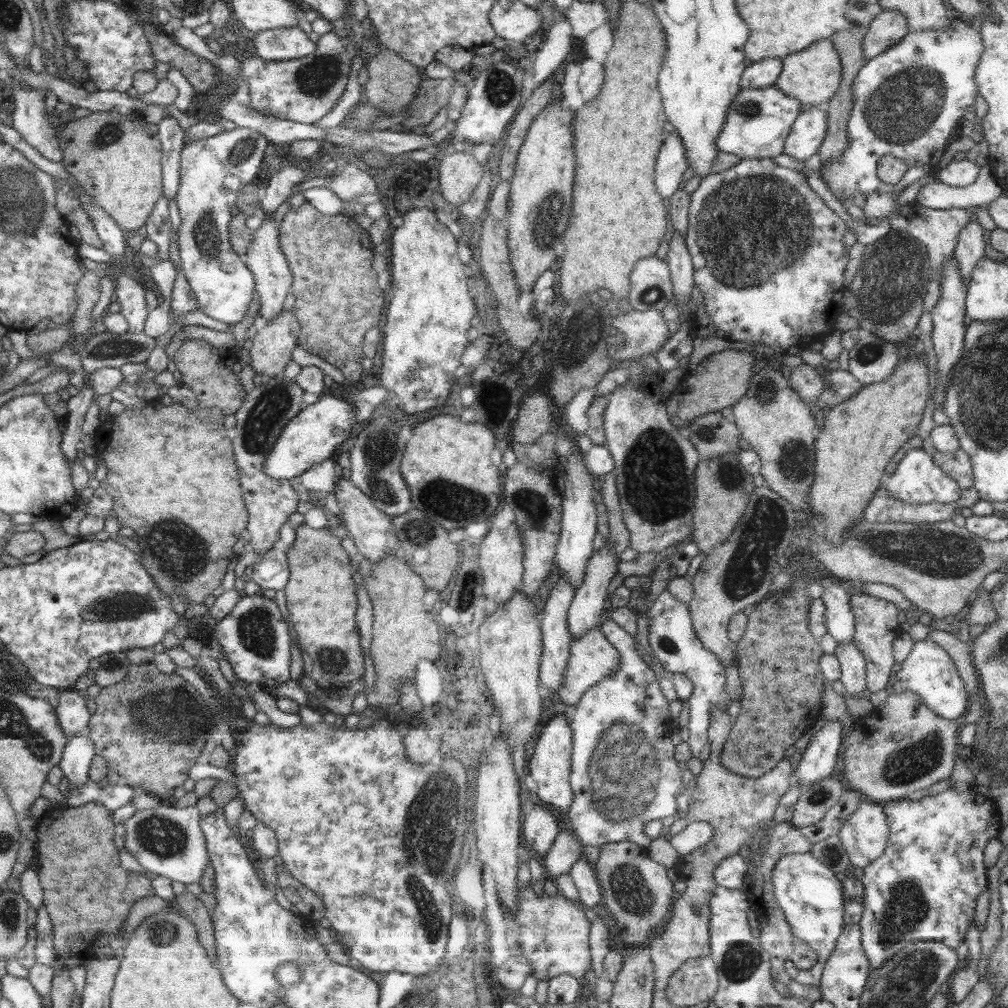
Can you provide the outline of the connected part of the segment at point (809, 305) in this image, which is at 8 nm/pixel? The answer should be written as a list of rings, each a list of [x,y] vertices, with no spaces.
[[[742,159],[732,168],[722,172],[713,172],[702,178],[698,188],[689,196],[688,230],[685,238],[688,252],[690,252],[693,264],[693,281],[704,294],[704,303],[708,315],[714,321],[717,330],[728,334],[728,339],[745,343],[766,343],[768,347],[784,349],[796,346],[801,349],[810,349],[815,343],[825,340],[832,329],[830,324],[832,317],[840,315],[843,311],[844,270],[848,262],[848,249],[844,245],[844,236],[847,234],[846,222],[829,208],[820,196],[812,190],[806,176],[802,172],[785,168],[776,164],[773,159]]]

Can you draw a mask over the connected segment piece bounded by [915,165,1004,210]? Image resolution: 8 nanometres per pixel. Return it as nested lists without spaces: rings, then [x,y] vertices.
[[[986,165],[980,168],[976,182],[968,186],[948,186],[938,180],[930,181],[930,184],[920,188],[915,202],[934,210],[948,210],[949,208],[973,210],[989,206],[1002,194],[1004,194],[1003,188],[994,178],[990,167]]]

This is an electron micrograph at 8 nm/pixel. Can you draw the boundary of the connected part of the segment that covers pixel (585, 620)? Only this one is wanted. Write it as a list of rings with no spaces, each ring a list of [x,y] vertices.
[[[606,539],[606,544],[600,550],[592,552],[592,556],[590,556],[590,560],[586,564],[586,574],[584,574],[582,586],[575,591],[568,610],[568,630],[570,630],[573,640],[578,640],[580,636],[590,632],[592,628],[601,626],[608,586],[617,572],[618,560],[612,554],[612,542],[608,542]]]

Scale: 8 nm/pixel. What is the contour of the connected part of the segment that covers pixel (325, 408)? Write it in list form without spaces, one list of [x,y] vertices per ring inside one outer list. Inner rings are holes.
[[[323,396],[315,404],[307,404],[282,430],[265,461],[265,474],[274,479],[290,479],[302,475],[308,468],[330,459],[336,446],[350,439],[355,404],[336,396]]]

